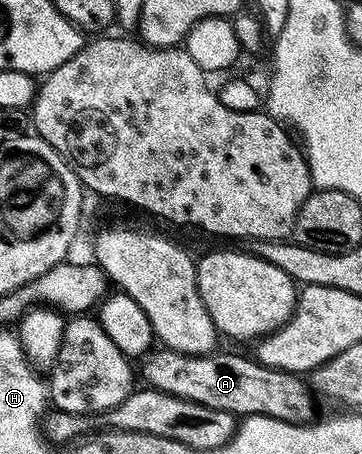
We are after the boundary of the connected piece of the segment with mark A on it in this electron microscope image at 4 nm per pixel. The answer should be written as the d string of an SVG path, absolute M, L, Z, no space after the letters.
M156 347L139 358L138 377L149 389L202 403L202 407L214 407L214 411L226 411L240 419L262 415L302 425L317 416L317 398L303 376L271 369L251 356L220 352L186 355L173 349Z

